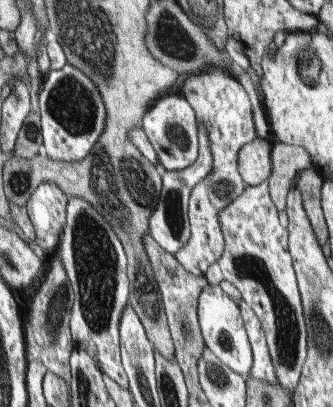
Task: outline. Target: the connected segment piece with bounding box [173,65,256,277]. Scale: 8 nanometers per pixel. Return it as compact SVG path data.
M208 65L199 73L188 74L179 94L188 100L195 110L198 130L204 124L214 161L210 174L192 187L188 209L190 239L173 255L182 264L184 270L204 277L210 265L220 259L225 252L225 235L222 234L218 222L218 212L226 208L246 189L246 182L238 167L238 153L244 145L256 139L256 128L254 128L248 94L244 92L240 81L236 82L222 67Z

